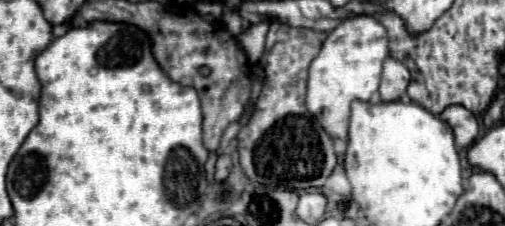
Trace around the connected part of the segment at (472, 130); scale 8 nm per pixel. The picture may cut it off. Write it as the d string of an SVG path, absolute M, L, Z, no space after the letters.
M450 105L440 113L440 119L446 121L452 131L458 147L468 147L478 135L478 121L476 117L462 105Z

